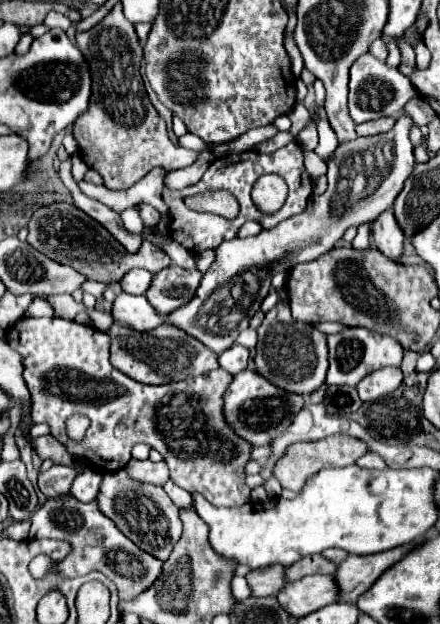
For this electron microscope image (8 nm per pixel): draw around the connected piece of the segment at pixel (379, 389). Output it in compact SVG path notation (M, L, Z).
M383 367L379 371L373 371L365 379L361 379L359 385L357 385L357 393L359 393L361 401L373 401L381 395L393 393L401 385L401 381L403 381L401 369Z

